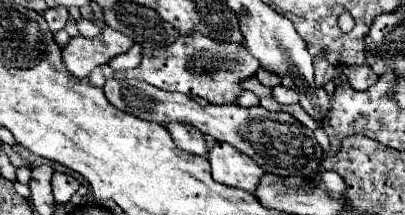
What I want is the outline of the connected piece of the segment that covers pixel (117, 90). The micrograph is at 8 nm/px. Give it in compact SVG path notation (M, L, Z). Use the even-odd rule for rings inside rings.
M108 79L104 85L104 93L114 107L130 115L136 115L138 119L156 121L162 125L168 125L172 121L182 121L186 125L196 127L204 135L214 137L216 141L230 143L240 153L252 157L254 163L258 163L266 173L274 173L282 177L292 177L292 175L306 177L316 173L318 165L322 163L322 147L316 143L312 129L300 125L288 113L272 113L260 105L248 109L238 105L200 107L194 99L182 93L170 93L154 85L148 85L144 81L126 81L126 79L124 81Z

